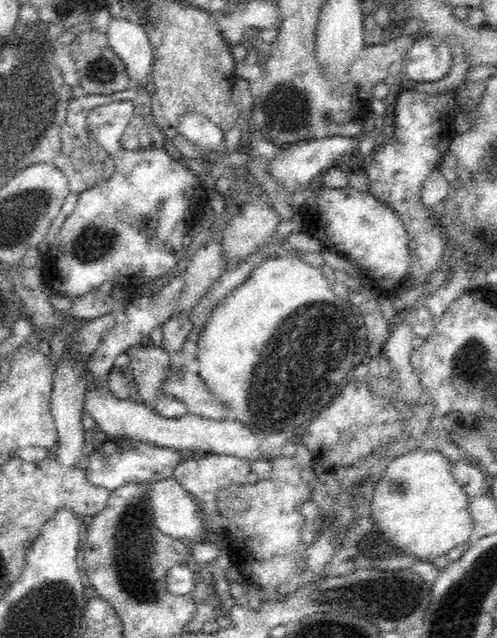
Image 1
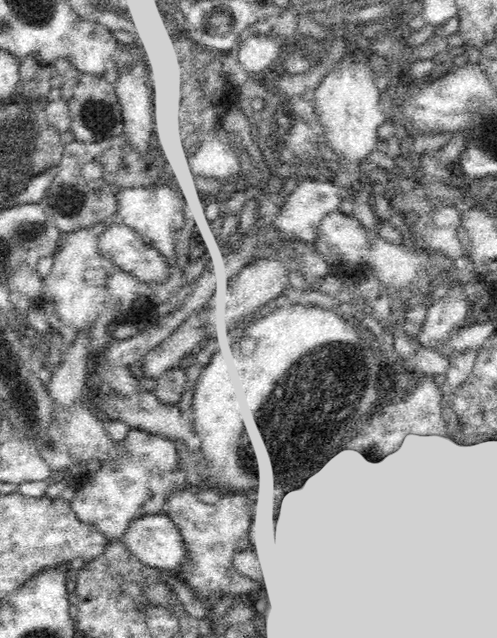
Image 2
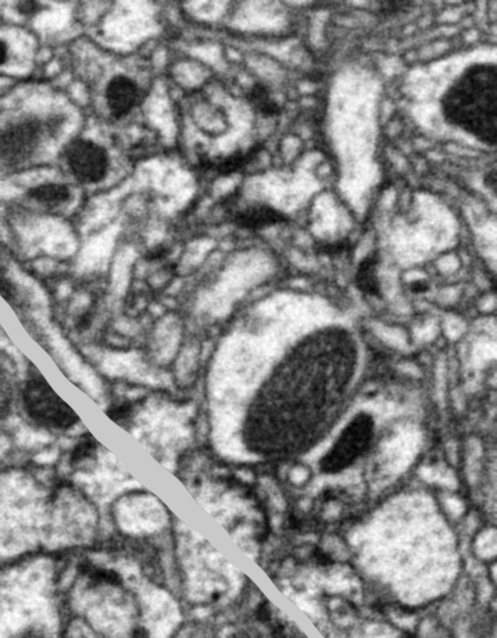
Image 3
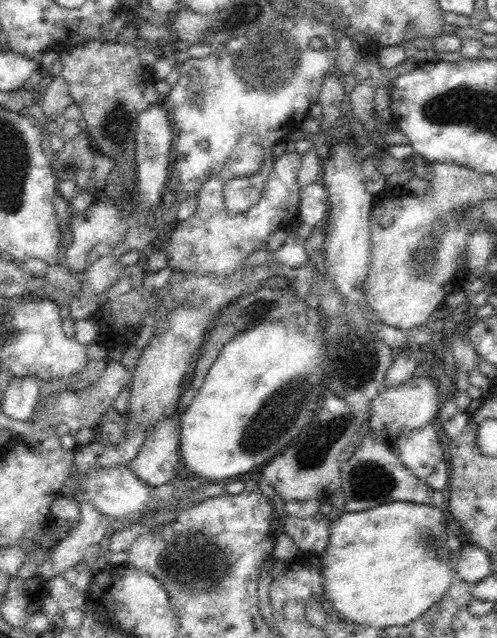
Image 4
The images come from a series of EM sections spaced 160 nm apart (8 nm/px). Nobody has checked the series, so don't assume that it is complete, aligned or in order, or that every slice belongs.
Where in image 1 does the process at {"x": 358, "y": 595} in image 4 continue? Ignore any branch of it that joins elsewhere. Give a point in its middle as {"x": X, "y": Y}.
{"x": 416, "y": 505}

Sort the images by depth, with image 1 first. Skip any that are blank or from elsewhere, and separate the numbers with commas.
1, 2, 3, 4

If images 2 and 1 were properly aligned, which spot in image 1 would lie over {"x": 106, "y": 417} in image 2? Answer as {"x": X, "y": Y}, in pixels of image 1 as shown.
{"x": 110, "y": 377}

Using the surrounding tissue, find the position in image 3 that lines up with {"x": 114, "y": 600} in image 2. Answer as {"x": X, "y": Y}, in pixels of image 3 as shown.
{"x": 111, "y": 579}

